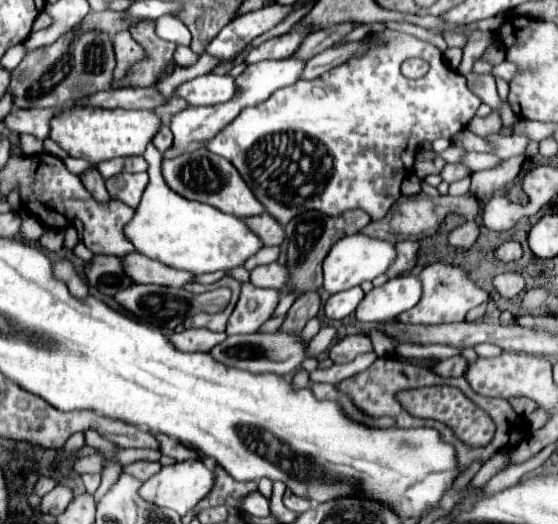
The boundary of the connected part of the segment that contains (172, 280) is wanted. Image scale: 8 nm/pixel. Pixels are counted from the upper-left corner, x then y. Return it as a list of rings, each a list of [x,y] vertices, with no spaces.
[[[130,253],[128,257],[122,259],[122,263],[128,277],[134,283],[152,283],[152,285],[164,285],[176,289],[184,289],[184,285],[196,283],[196,275],[162,265],[160,261],[144,257],[142,253]]]

